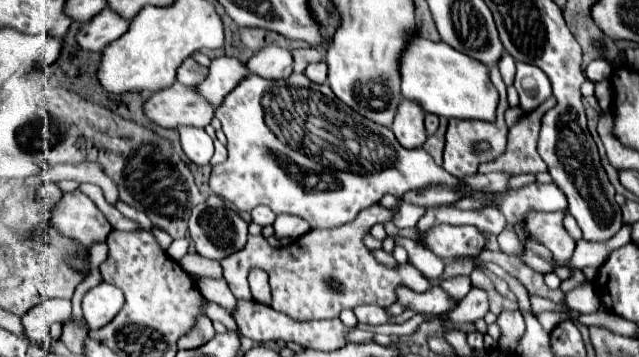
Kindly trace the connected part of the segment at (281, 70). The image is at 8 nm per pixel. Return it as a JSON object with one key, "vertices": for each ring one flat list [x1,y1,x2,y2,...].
{"vertices":[[268,45,254,53,248,61,248,69,264,79,286,79,292,75,292,53,288,49]]}

